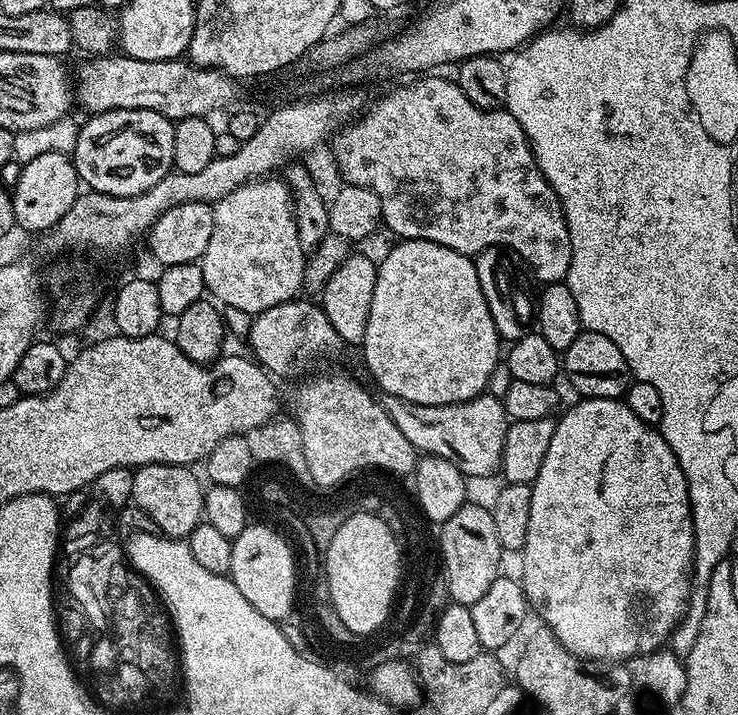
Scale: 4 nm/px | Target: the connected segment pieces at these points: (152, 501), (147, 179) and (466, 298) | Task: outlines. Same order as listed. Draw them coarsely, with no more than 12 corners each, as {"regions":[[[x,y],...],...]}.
{"regions":[[[141,464],[132,500],[165,537],[202,522],[206,488],[183,464]],[[97,112],[71,152],[91,191],[137,196],[173,171],[173,121]],[[400,240],[362,351],[381,393],[481,395],[502,341],[473,257]]]}

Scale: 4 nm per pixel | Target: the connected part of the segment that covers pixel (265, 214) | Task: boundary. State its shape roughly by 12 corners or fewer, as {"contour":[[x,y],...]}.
{"contour":[[280,178],[214,205],[207,295],[249,314],[297,299],[306,250]]}

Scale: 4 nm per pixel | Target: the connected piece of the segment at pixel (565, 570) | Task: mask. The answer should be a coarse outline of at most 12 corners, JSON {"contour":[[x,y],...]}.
{"contour":[[580,398],[532,481],[524,596],[628,660],[688,601],[680,463]]}

